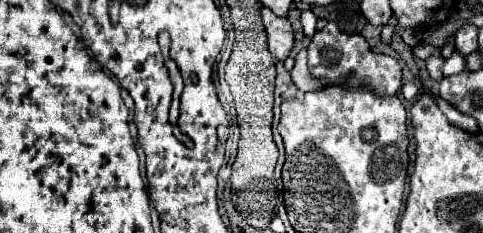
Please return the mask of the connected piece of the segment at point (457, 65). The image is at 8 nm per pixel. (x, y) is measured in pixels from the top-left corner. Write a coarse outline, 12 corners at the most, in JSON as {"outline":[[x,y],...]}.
{"outline":[[454,51],[444,61],[442,73],[456,75],[464,71],[464,57]]}

